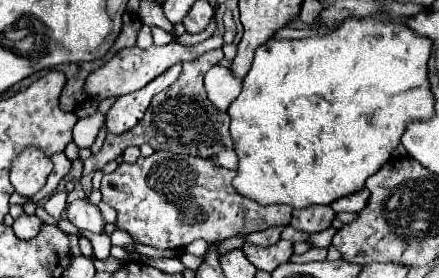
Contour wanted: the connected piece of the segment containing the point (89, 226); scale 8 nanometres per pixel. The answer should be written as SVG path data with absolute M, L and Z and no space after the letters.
M77 199L77 201L69 203L67 205L67 217L81 231L103 233L103 229L105 229L99 207L93 205L89 199Z

